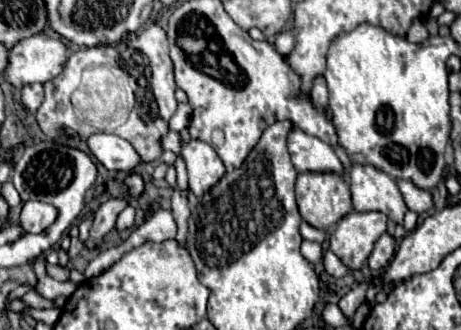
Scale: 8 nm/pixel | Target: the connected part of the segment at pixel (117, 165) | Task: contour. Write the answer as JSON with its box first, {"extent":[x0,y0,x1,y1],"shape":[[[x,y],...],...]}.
{"extent":[88,133,142,171],"shape":[[[96,133],[88,139],[88,147],[108,171],[132,171],[142,163],[136,149],[118,135]]]}

